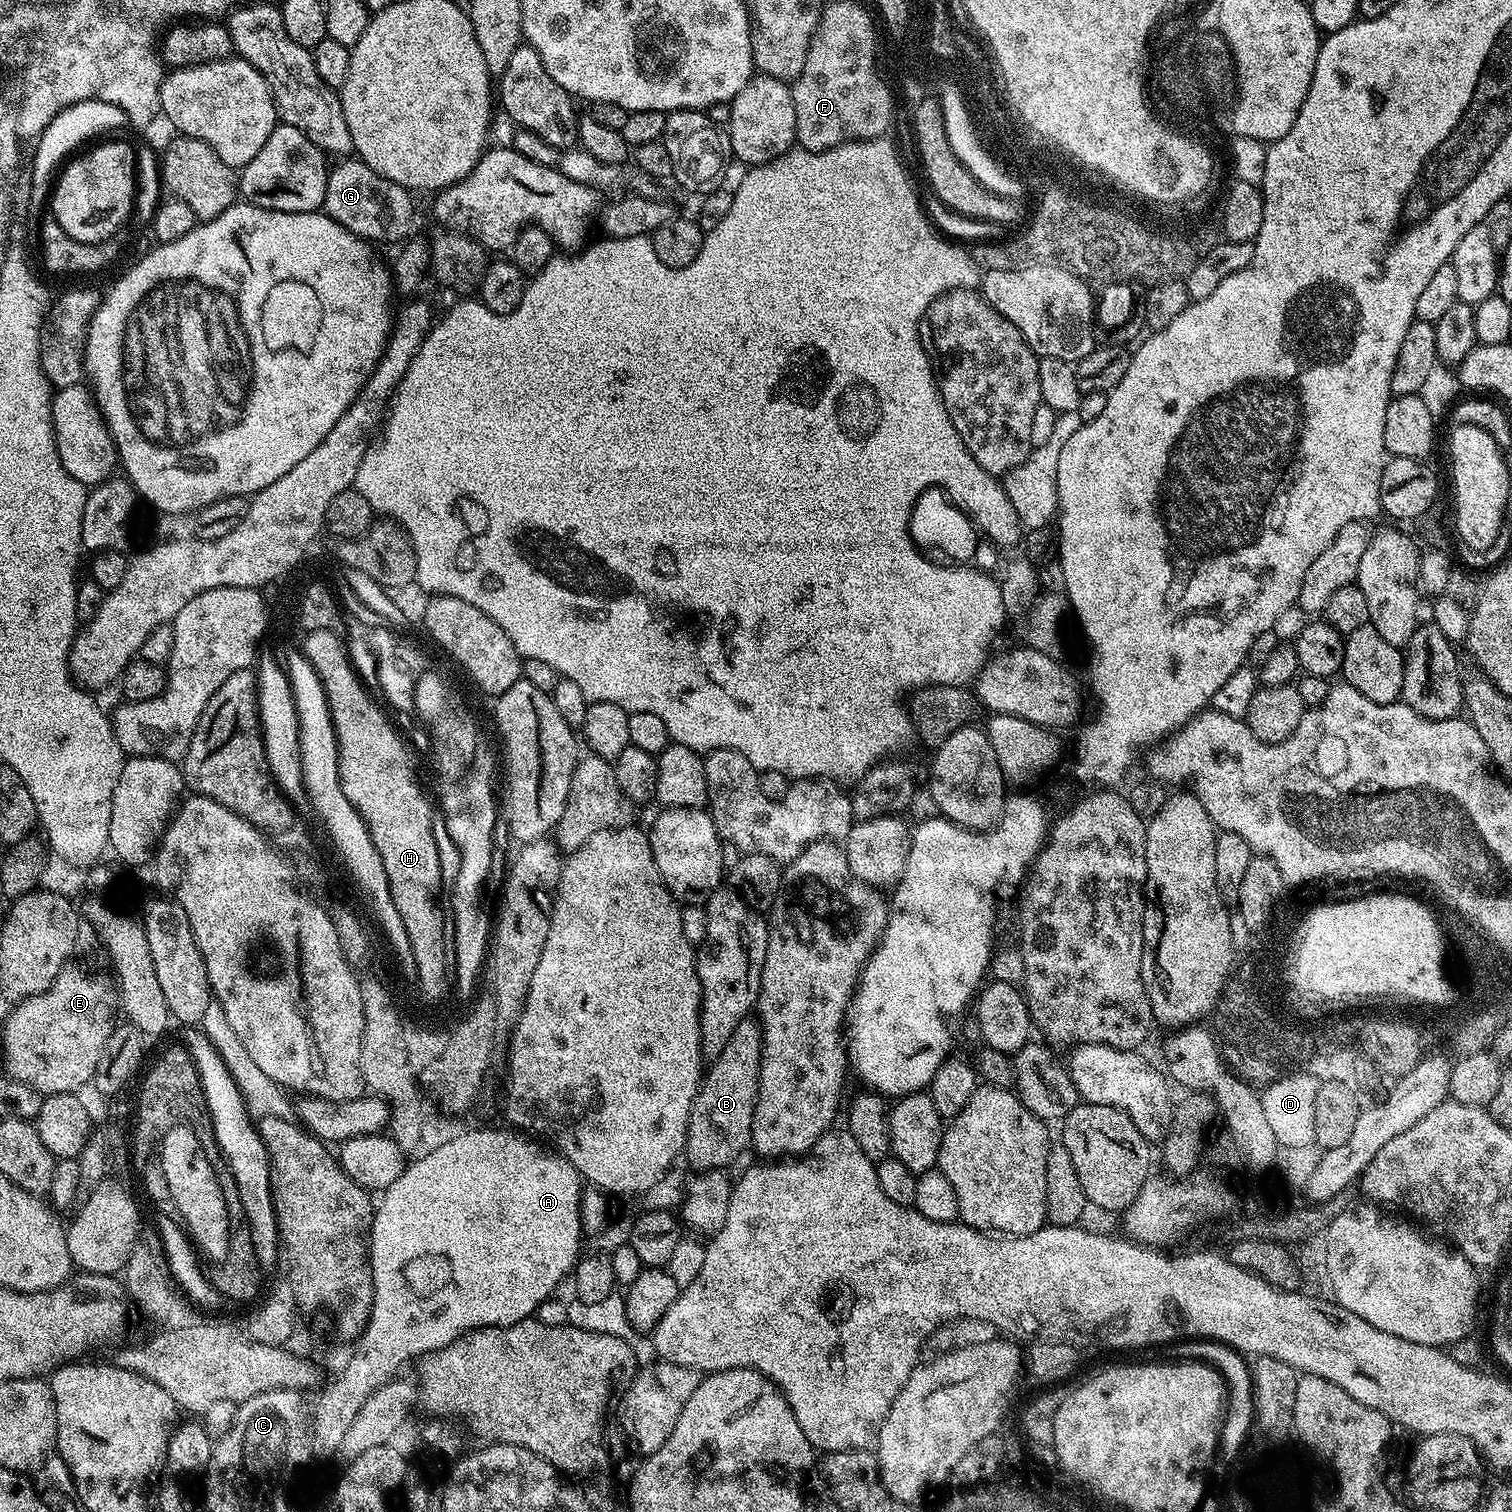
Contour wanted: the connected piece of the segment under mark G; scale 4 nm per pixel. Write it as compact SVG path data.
M344 158L331 169L326 182L326 198L322 209L338 226L350 230L361 240L380 244L396 244L407 241L412 228L413 193L400 184L382 178L370 166L358 158Z

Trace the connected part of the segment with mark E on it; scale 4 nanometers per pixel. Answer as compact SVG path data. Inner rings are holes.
M66 966L54 978L54 982L42 994L32 996L28 1000L19 1001L16 1008L8 1016L4 1024L4 1032L8 1037L4 1040L4 1064L7 1075L13 1080L30 1086L41 1096L54 1094L79 1093L86 1085L93 1083L98 1058L102 1058L103 1046L110 1038L114 1027L114 996L100 980L95 980L84 968Z

